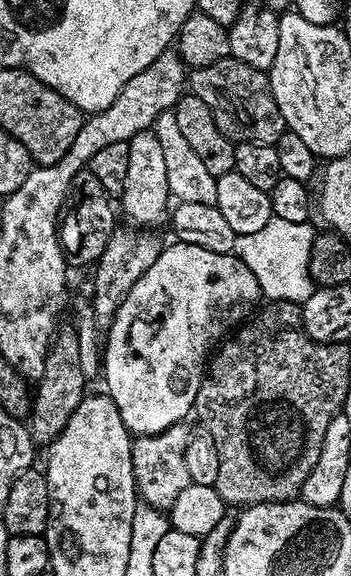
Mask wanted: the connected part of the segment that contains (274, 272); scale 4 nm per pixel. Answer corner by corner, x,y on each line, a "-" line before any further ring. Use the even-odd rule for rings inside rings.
272,217
254,235
239,235
236,239
235,256
246,267
250,267
252,277
258,279
261,294
269,302
294,301
303,303
314,292
312,276
308,270
310,247
317,235
317,230
309,223
289,223
287,219

